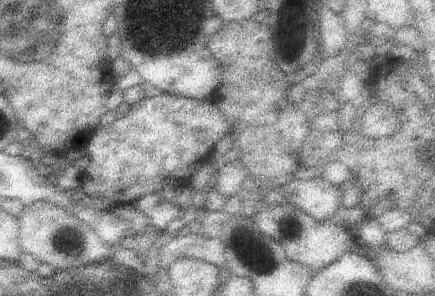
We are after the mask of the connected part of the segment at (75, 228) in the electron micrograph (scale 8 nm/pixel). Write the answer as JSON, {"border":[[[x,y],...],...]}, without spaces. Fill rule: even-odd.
{"border":[[[38,200],[23,206],[20,219],[17,220],[20,249],[30,253],[40,263],[52,265],[54,271],[70,269],[70,267],[86,267],[90,263],[113,261],[115,249],[107,246],[84,221],[76,219],[72,213],[56,207],[50,201]]]}

